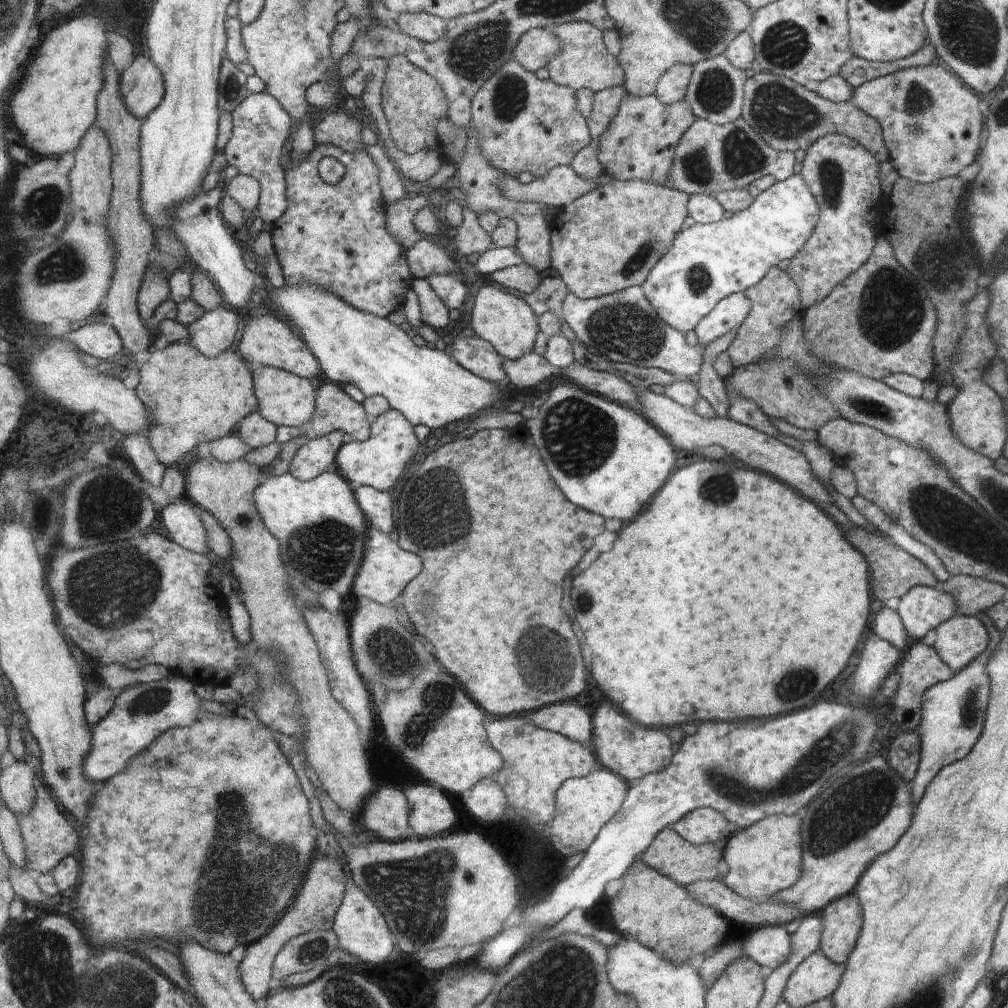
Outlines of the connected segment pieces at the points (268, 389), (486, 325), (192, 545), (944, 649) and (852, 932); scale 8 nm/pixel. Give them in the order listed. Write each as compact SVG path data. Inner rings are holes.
M263 366L255 372L255 392L259 400L259 414L276 427L303 427L314 413L314 388L307 379L275 367Z
M491 281L479 288L474 303L471 305L471 328L476 337L483 338L495 345L495 349L505 359L516 360L528 354L534 348L538 336L538 318L530 310L530 306L518 298L518 294L510 294L502 288L491 285Z
M190 499L176 500L160 512L170 537L192 552L210 554L210 532L201 509Z
M954 614L935 630L936 640L933 647L952 672L967 668L968 664L987 651L991 642L987 625L975 615Z
M854 892L827 904L820 912L822 936L819 950L836 964L845 964L863 930L863 909Z

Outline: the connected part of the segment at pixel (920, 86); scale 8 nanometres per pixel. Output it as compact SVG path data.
M932 63L920 68L904 68L869 80L854 89L852 101L879 120L890 153L889 161L900 177L931 183L956 176L976 160L982 132L982 112L978 104L982 102L944 66Z

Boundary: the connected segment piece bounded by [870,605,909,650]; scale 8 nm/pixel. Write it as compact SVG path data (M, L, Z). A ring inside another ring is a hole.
M883 606L873 617L873 622L870 625L871 630L878 635L882 640L894 644L896 648L904 650L908 648L909 636L906 628L902 624L900 615L897 611Z

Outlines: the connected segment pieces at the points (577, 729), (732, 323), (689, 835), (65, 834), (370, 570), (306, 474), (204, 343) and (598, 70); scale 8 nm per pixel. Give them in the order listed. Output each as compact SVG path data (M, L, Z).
M573 701L540 708L528 713L526 718L536 728L560 733L580 744L589 744L593 740L593 718Z
M732 293L724 298L724 304L700 324L700 328L695 328L700 346L708 346L720 336L728 334L732 328L739 326L747 318L750 312L750 300L744 293Z
M695 808L671 827L695 845L724 840L728 836L727 817L713 808Z
M42 784L37 786L36 790L38 790L36 808L32 810L32 814L22 814L19 822L26 842L26 852L28 852L28 868L35 874L52 873L62 860L78 852L80 834L76 826L60 810L60 804L56 802L57 798L50 794L50 790Z
M372 528L372 536L368 536L368 556L364 556L359 574L355 579L356 597L362 601L374 601L378 604L390 604L406 590L407 585L420 574L420 558L412 552L404 552L388 533Z
M333 431L330 435L306 442L292 458L289 474L298 480L308 481L326 472L336 462L336 452L342 447L344 435L342 431Z
M230 308L208 311L189 330L192 334L192 346L204 356L216 358L234 346L240 332L240 316Z
M574 21L546 28L556 34L562 42L562 50L547 64L549 79L556 84L571 89L588 89L592 92L616 88L624 84L624 69L618 57L608 52L608 46L602 41L602 31L596 25L584 21Z

